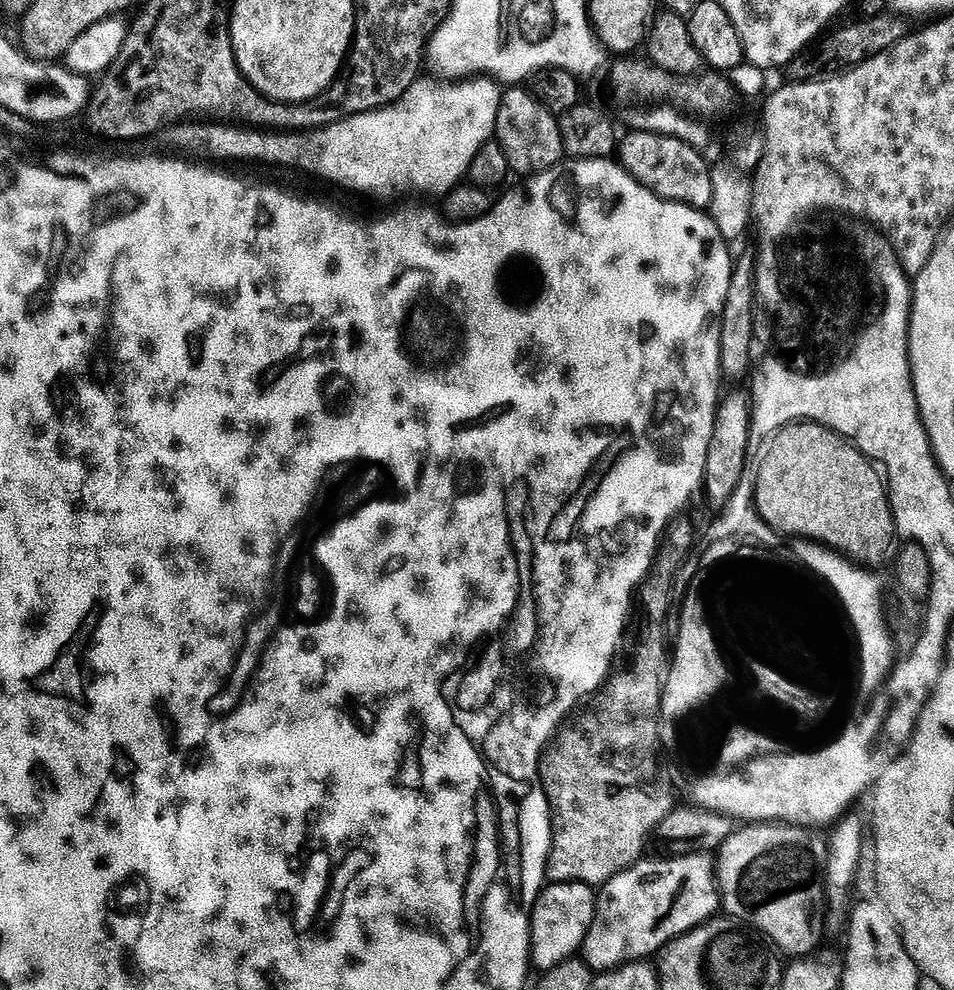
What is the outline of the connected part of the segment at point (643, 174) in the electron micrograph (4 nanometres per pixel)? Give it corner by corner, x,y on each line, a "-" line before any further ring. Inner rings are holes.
647,130
632,135
636,136
619,145
618,160
643,188
661,196
663,200
673,200
688,208
711,209
713,169
700,157
701,153
697,149
672,136
659,136

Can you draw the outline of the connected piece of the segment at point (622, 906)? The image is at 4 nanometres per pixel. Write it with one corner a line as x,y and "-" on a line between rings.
690,852
688,856
678,856
674,860
655,860
654,858
643,858
637,863
641,868
648,868
648,900
603,900
600,896
595,901
594,920
589,928
589,932
584,940
582,949
582,958
595,973
611,971
613,968
620,967
623,963
638,962
648,956
657,955
663,951
669,944
678,937
684,936
686,933
695,928
701,927
709,920
713,919
721,909
719,883
716,878
715,861
707,853

